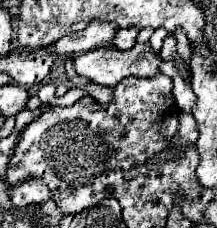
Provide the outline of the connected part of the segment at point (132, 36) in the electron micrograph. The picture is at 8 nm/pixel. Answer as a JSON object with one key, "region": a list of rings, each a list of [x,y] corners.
{"region":[[[136,28],[118,30],[118,32],[116,32],[116,38],[114,38],[114,46],[116,46],[118,50],[130,50],[130,48],[134,46],[134,42],[136,42],[138,32],[140,32],[140,30],[136,30]]]}

